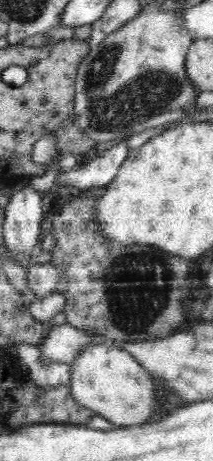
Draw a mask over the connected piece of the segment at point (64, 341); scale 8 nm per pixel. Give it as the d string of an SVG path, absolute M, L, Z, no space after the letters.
M70 323L49 325L48 336L39 344L43 362L63 362L70 367L74 356L90 340L106 340L104 336L95 336L82 331Z

